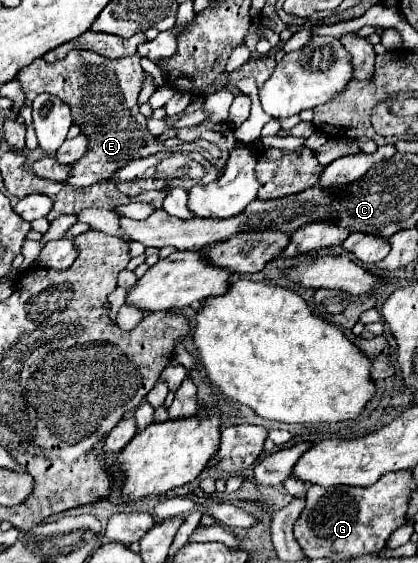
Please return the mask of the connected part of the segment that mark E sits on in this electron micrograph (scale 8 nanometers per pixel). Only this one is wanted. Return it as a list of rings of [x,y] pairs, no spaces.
[[[71,51],[63,61],[55,63],[37,59],[37,63],[19,71],[17,79],[27,93],[25,103],[31,103],[39,93],[57,95],[71,107],[73,121],[87,135],[91,147],[85,157],[73,163],[71,179],[67,181],[73,187],[89,187],[99,181],[109,181],[115,171],[125,167],[129,161],[149,157],[151,153],[166,152],[163,141],[149,133],[147,119],[139,113],[137,97],[145,79],[139,55],[113,61],[91,51]]]

